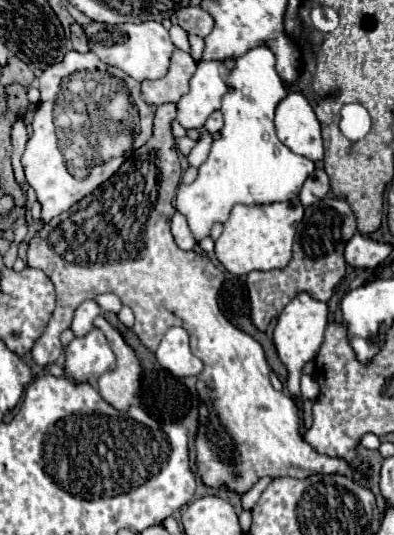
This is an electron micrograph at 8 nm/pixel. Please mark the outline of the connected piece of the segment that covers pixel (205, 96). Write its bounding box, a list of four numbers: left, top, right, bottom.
[178,61,234,129]

